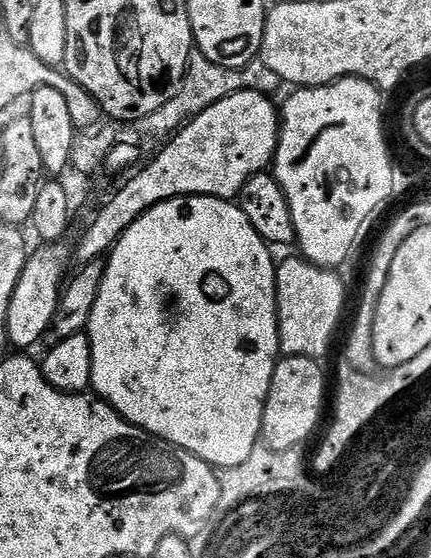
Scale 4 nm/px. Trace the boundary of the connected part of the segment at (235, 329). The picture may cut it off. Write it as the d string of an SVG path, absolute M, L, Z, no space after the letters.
M178 197L177 199L169 199L149 211L145 211L145 215L141 215L141 219L137 219L137 223L133 223L123 232L121 239L115 245L115 248L111 250L105 261L107 270L103 276L101 291L97 295L97 303L93 307L93 315L89 319L85 330L88 339L91 340L91 350L93 351L93 379L91 380L91 389L102 400L106 401L107 404L113 406L126 421L131 422L138 429L143 429L147 433L152 433L155 437L165 439L185 451L197 455L201 460L206 461L208 465L214 467L216 470L222 471L229 467L237 467L237 463L245 463L245 459L249 459L249 455L255 450L256 444L260 440L263 431L263 408L269 395L269 383L273 379L275 362L280 360L281 357L281 350L279 348L279 308L277 307L277 299L275 298L275 270L277 268L277 261L276 258L271 258L271 253L273 253L272 246L268 245L266 241L263 241L261 235L257 235L253 223L249 223L249 219L241 212L234 200L224 199L222 197Z

